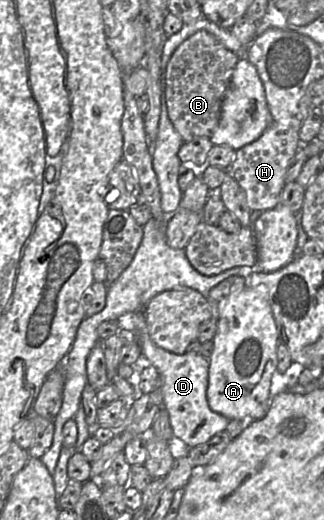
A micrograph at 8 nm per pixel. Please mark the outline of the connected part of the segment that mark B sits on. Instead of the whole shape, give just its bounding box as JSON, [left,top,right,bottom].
[165,30,243,142]

